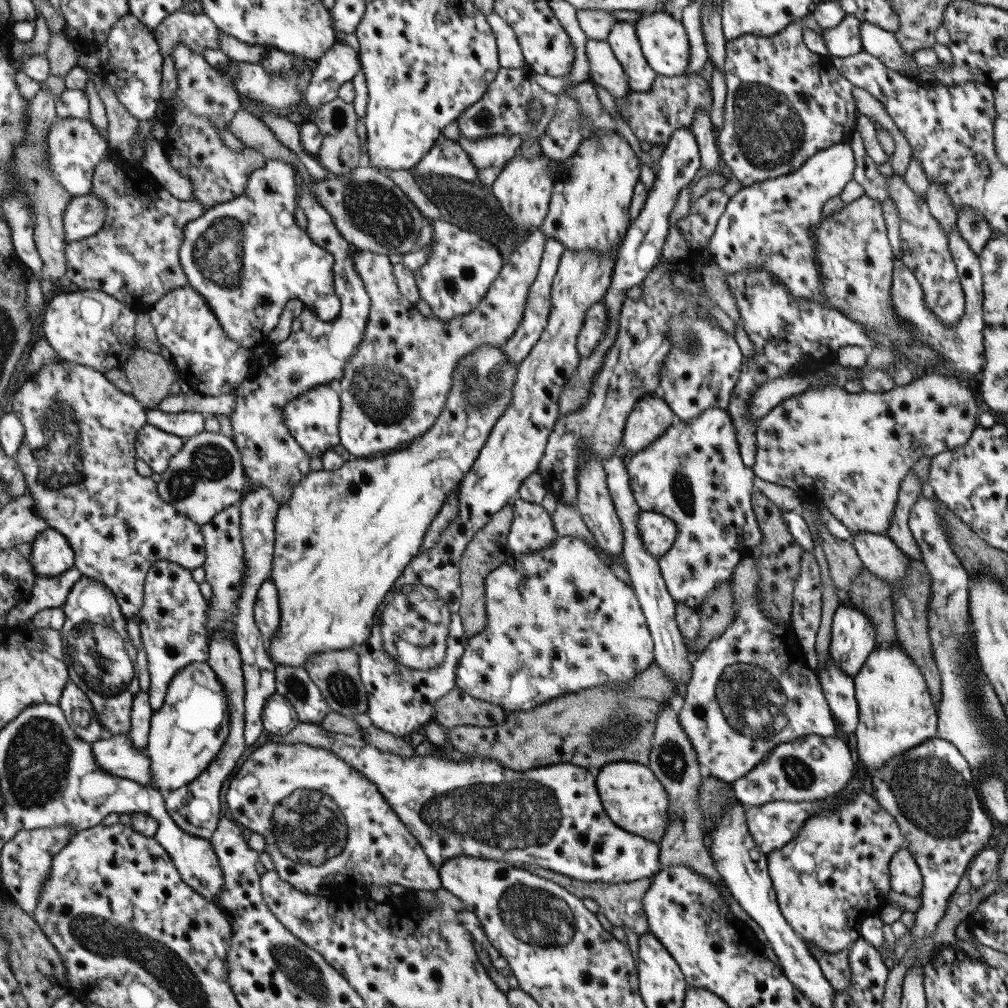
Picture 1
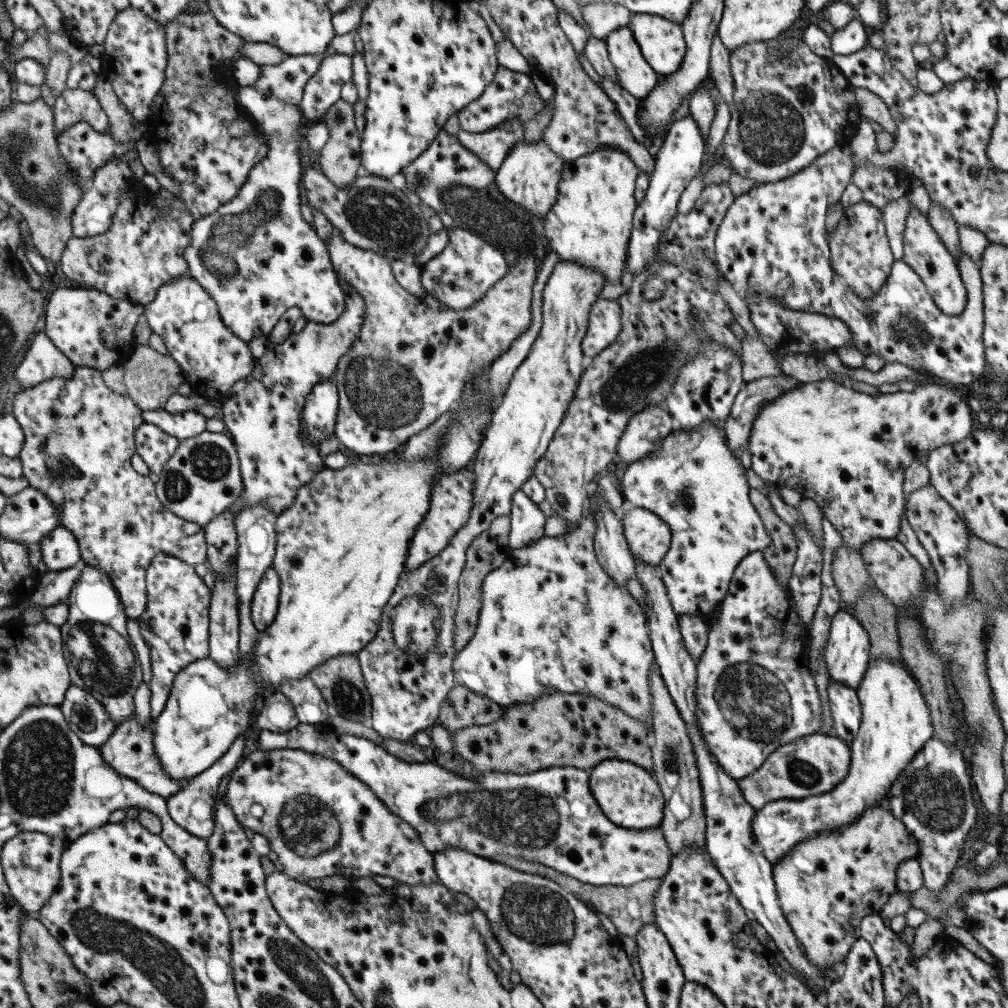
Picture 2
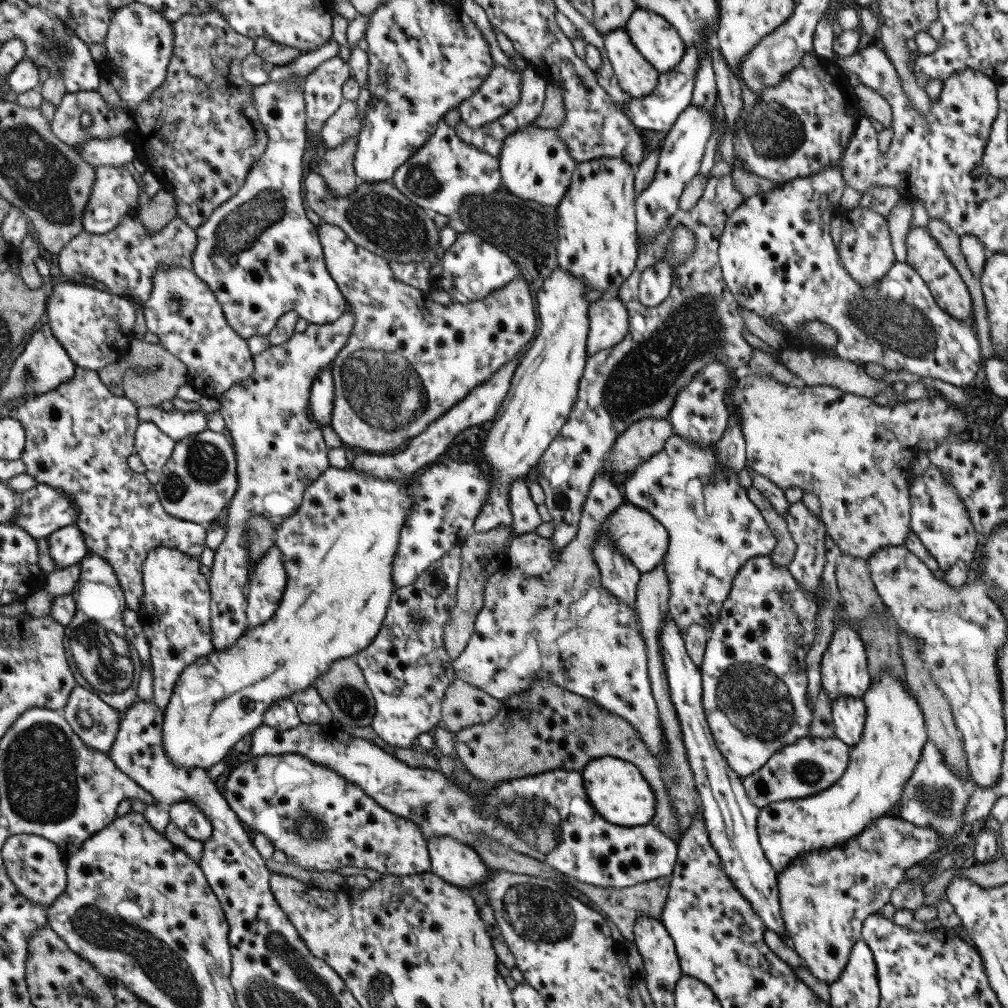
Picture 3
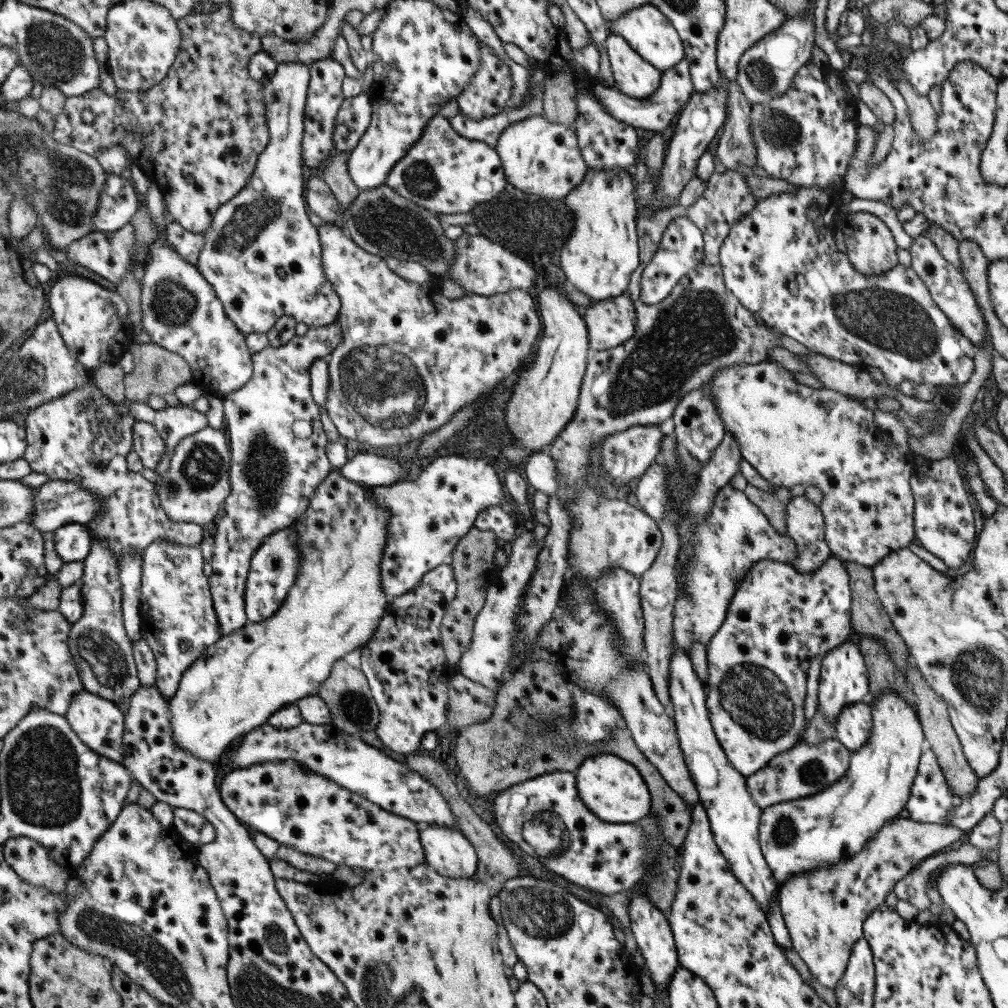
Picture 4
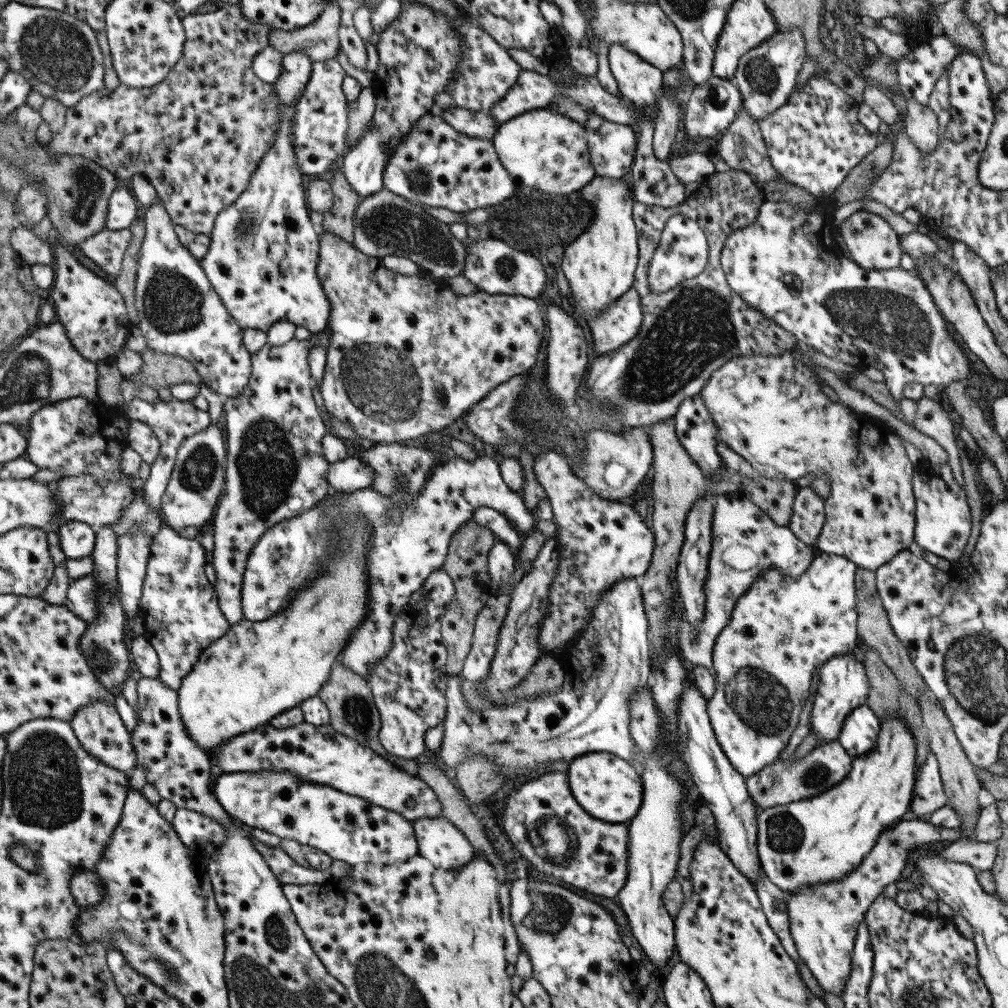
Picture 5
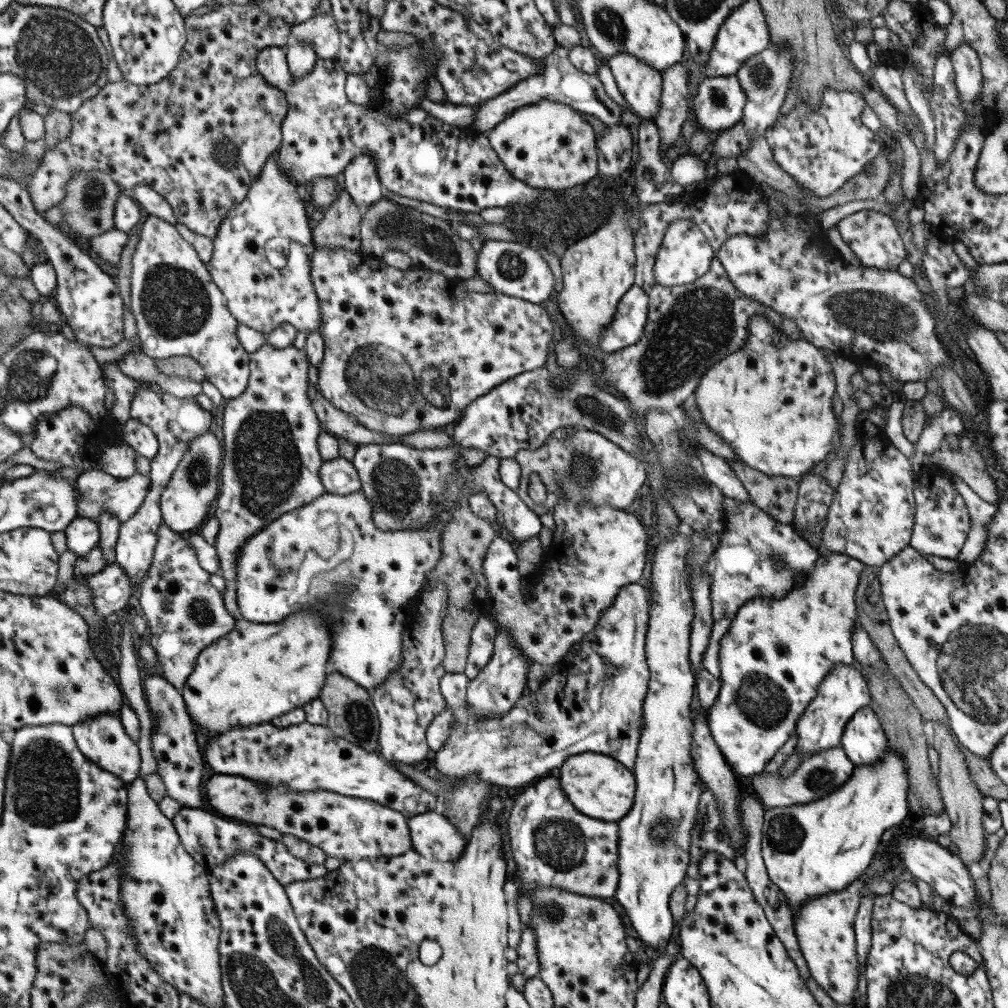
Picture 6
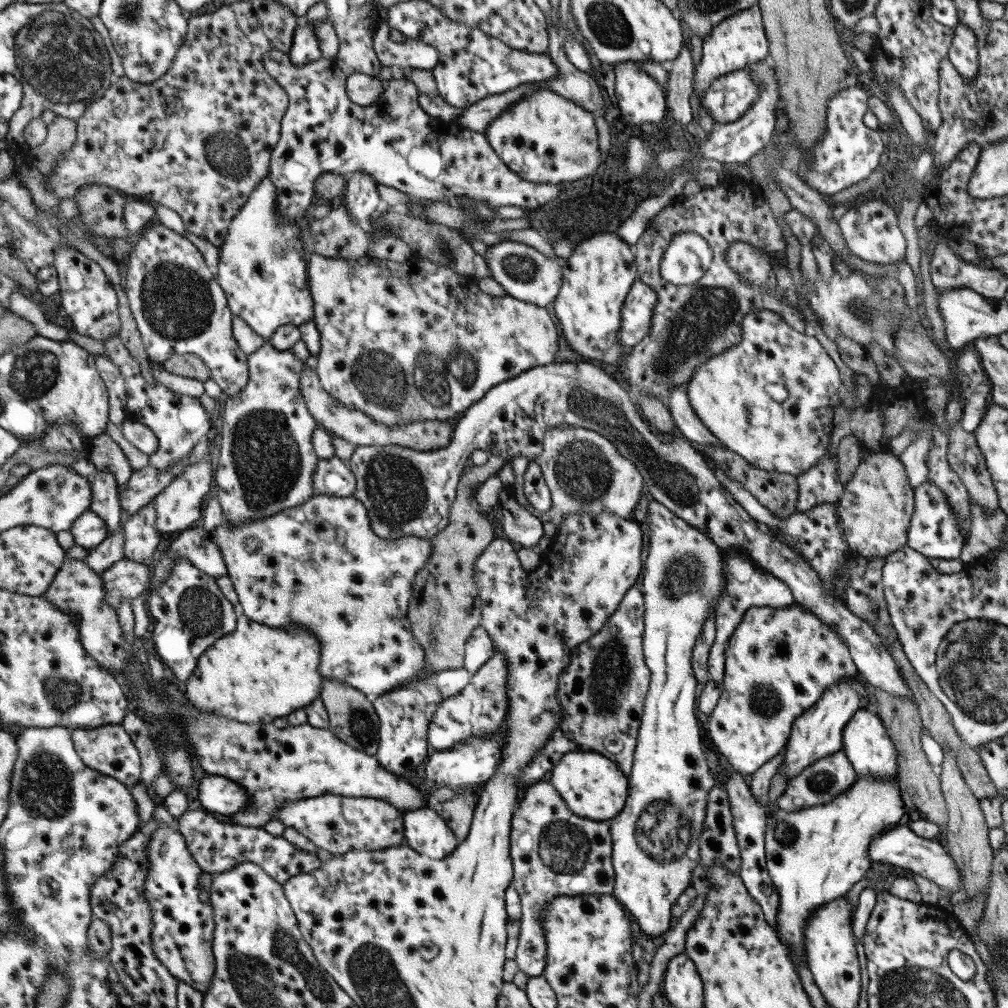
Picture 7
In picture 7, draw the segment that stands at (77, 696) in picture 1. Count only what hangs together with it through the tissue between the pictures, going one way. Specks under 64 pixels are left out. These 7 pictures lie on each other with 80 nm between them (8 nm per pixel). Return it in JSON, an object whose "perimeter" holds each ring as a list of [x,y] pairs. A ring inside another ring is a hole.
{"perimeter":[[[105,723],[90,729],[75,729],[71,732],[71,736],[79,759],[87,768],[115,778],[128,788],[140,780],[141,762],[138,750],[120,724]]]}

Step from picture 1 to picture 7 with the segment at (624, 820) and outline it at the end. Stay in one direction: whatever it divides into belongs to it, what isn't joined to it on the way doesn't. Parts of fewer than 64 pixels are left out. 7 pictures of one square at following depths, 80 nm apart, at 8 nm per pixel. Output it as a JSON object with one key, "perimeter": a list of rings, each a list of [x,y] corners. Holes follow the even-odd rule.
{"perimeter":[[[567,752],[546,776],[561,800],[574,815],[608,821],[619,814],[627,798],[628,778],[619,767],[597,753]]]}

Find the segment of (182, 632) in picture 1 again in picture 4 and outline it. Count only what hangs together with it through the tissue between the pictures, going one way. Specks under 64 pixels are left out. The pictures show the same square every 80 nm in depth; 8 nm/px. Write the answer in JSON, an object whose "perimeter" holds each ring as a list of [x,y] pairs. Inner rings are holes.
{"perimeter":[[[158,538],[142,553],[139,587],[139,623],[156,664],[154,686],[169,700],[179,679],[203,651],[221,638],[212,607],[208,576],[203,572],[200,545],[187,547]]]}

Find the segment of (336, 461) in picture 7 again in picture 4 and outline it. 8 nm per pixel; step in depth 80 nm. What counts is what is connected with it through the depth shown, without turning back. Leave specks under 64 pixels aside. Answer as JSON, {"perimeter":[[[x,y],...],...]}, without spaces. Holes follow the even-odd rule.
{"perimeter":[[[357,453],[334,470],[347,479],[347,482],[371,488],[393,485],[402,474],[404,466],[381,455]]]}

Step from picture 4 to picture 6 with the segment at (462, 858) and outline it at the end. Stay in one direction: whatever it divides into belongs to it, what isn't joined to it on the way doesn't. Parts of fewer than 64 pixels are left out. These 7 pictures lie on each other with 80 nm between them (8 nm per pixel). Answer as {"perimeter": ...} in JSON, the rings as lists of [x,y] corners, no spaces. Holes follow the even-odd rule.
{"perimeter":[[[438,810],[412,815],[406,823],[412,850],[429,862],[453,862],[468,841]]]}

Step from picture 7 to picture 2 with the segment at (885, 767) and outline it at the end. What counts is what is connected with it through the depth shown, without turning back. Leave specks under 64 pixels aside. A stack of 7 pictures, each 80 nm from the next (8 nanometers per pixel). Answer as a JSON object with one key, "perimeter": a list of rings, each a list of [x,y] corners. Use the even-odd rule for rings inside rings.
{"perimeter":[[[829,678],[826,684],[826,700],[833,721],[835,737],[849,744],[857,734],[861,720],[860,702],[856,692]]]}

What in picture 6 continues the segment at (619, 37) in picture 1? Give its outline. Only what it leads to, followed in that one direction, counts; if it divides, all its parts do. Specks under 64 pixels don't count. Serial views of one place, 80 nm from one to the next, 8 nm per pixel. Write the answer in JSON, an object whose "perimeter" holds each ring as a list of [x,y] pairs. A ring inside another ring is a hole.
{"perimeter":[[[627,53],[612,54],[604,61],[624,98],[623,105],[635,116],[653,121],[658,113],[661,72]]]}

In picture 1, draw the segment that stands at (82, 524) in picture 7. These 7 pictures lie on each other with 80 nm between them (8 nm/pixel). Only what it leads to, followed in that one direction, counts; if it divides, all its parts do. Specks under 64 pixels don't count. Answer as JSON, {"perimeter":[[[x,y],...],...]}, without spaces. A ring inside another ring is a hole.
{"perimeter":[[[45,529],[33,537],[28,563],[37,576],[55,576],[73,567],[75,553],[56,530]]]}

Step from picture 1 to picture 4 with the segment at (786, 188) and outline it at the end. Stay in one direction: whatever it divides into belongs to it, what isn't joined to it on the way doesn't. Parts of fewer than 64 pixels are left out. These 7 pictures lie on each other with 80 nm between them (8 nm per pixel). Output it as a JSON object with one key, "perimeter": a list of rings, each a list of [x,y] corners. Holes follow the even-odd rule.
{"perimeter":[[[828,184],[822,189],[816,186],[796,186],[796,189],[792,192],[776,193],[763,199],[756,199],[754,207],[750,212],[745,217],[741,217],[740,221],[730,226],[728,235],[723,239],[719,247],[718,259],[723,284],[737,298],[739,304],[742,304],[749,312],[756,314],[762,322],[777,329],[779,333],[793,338],[799,344],[803,344],[812,353],[817,353],[863,369],[868,366],[879,368],[887,385],[893,387],[895,392],[898,391],[897,385],[903,382],[903,380],[911,380],[911,382],[917,384],[929,384],[933,387],[948,384],[956,388],[960,384],[965,384],[969,376],[971,376],[971,372],[973,372],[973,355],[976,352],[976,348],[955,327],[948,325],[946,316],[939,309],[932,307],[928,291],[925,290],[923,282],[919,280],[917,273],[911,266],[903,266],[897,263],[894,267],[881,274],[863,276],[856,270],[853,270],[846,254],[841,253],[835,247],[833,234],[836,224],[836,214],[842,208],[839,199],[840,195],[840,184],[835,184],[835,186]]]}

